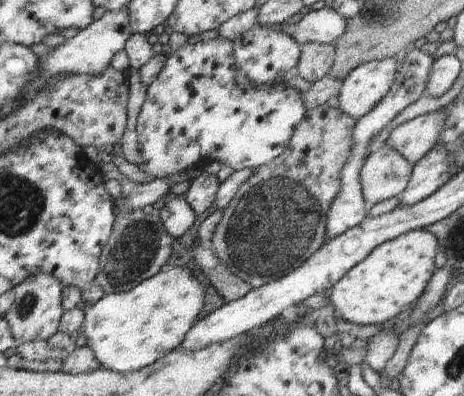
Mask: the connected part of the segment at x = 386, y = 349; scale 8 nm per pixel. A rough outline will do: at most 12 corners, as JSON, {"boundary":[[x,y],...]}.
{"boundary":[[394,329],[368,340],[363,365],[380,374],[399,343]]}

